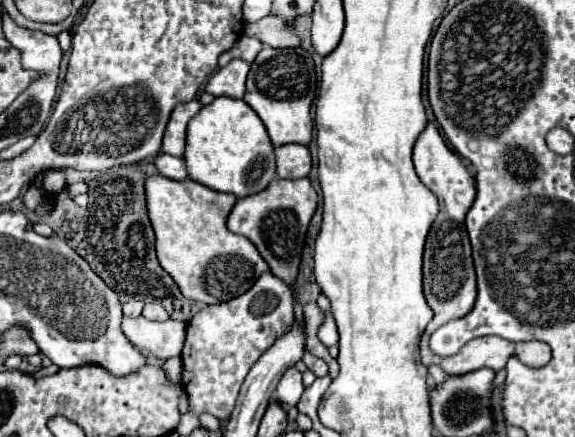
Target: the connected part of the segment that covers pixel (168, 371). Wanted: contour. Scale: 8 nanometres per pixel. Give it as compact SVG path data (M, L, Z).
M171 357L167 359L161 369L165 371L165 375L169 375L169 381L175 385L175 387L181 387L181 371L183 371L183 363L181 363L181 357Z

